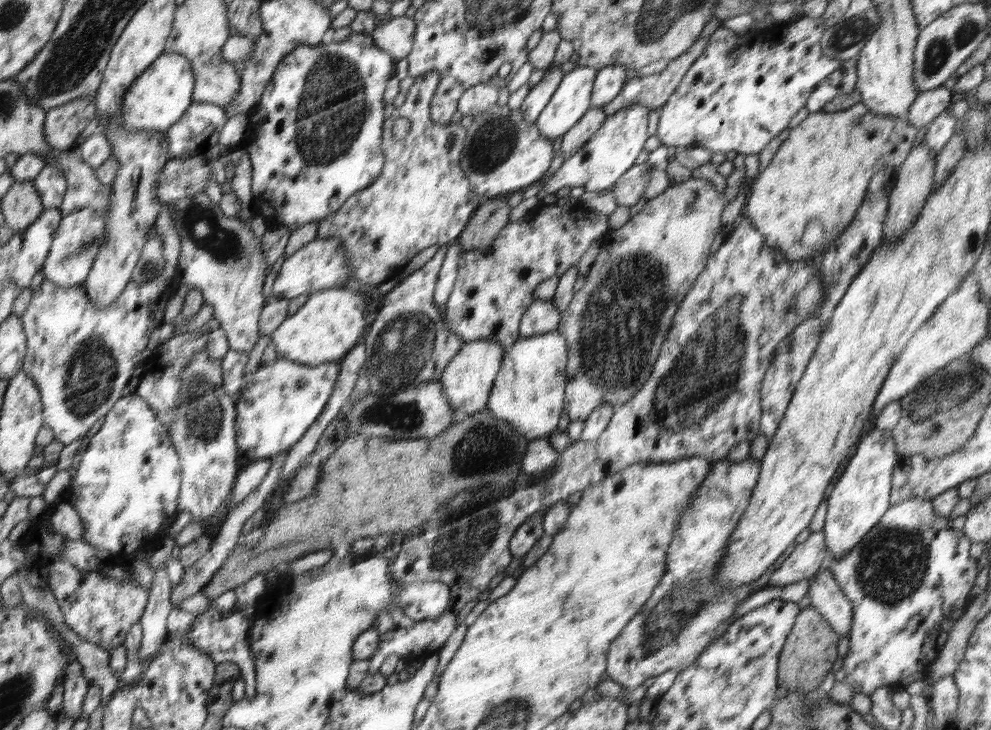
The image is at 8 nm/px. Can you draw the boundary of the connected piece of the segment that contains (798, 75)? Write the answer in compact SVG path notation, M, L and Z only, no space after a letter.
M802 16L798 20L794 20L790 23L780 26L774 31L766 30L754 30L748 33L734 33L731 29L728 29L722 25L714 26L713 33L710 36L706 48L702 51L702 54L697 56L697 60L692 63L692 66L687 70L687 73L683 76L683 79L678 85L678 89L669 96L667 105L660 110L660 122L657 128L657 137L661 140L661 144L664 146L677 146L688 147L703 146L710 149L714 153L728 153L734 150L738 154L743 155L758 155L762 152L762 149L779 133L788 129L789 123L798 111L805 108L806 102L812 92L815 90L815 86L824 80L827 76L830 76L840 65L843 60L830 58L821 54L820 41L823 32L826 27L823 25L821 19L815 19L807 16Z

